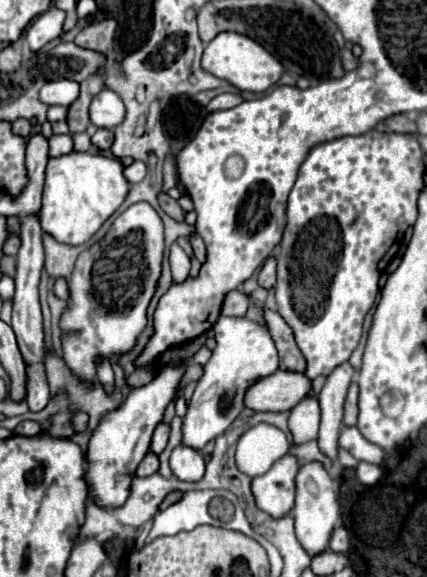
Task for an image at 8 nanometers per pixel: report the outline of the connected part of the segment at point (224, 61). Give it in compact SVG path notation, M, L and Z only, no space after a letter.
M238 32L216 34L206 44L200 64L212 76L228 80L238 90L248 90L248 92L266 92L270 86L274 86L278 82L278 78L284 72L282 64L270 52L260 48L260 44L256 44L256 40L252 40L244 34L238 34Z

